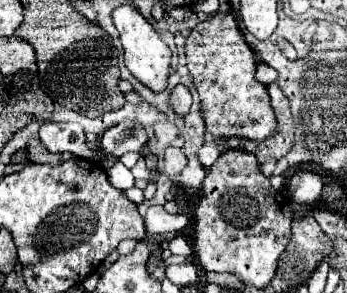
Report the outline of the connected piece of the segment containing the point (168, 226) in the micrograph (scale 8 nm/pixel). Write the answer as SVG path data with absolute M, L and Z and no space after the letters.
M149 206L145 212L145 228L153 236L179 232L185 226L189 226L189 218L185 214L169 214L163 206Z

